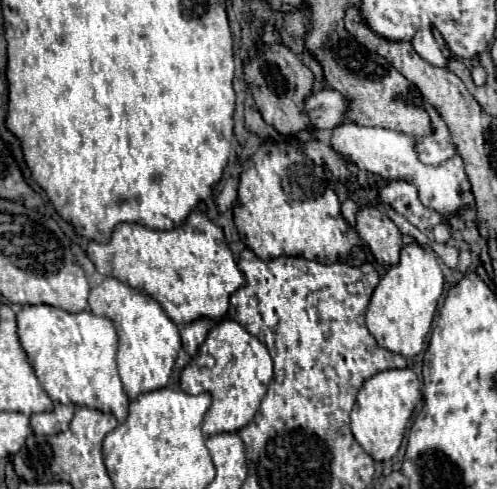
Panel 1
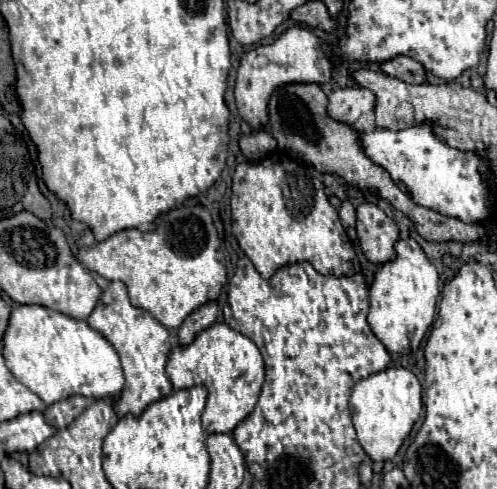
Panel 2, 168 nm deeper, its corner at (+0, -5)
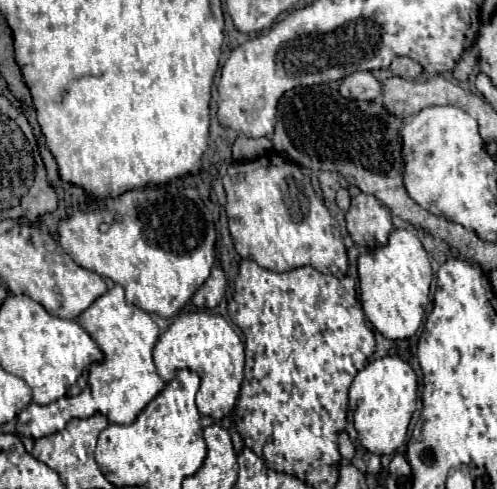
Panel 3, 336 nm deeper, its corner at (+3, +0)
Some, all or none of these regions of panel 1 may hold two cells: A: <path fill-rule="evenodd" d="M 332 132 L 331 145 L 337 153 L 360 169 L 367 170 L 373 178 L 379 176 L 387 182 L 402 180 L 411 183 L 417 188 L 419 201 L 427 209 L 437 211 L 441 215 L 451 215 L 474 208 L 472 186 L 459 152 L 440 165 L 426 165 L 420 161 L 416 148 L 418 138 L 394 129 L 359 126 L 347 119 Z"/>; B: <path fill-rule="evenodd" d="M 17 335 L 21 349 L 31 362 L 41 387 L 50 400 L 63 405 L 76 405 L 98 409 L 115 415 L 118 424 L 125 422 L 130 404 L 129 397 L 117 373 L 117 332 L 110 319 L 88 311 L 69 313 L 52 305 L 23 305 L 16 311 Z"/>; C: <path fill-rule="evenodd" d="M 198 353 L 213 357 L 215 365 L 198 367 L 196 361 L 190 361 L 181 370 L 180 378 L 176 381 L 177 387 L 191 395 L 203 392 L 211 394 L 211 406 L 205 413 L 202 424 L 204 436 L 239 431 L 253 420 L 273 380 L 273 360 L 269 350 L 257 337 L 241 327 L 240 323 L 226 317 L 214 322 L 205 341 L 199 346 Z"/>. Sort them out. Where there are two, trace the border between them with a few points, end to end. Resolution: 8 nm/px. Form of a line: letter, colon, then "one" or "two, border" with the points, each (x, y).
A: one
B: one
C: one

